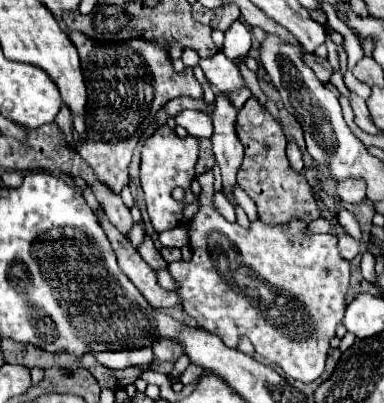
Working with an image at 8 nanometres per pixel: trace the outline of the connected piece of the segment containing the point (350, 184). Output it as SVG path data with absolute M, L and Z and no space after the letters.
M347 179L347 181L341 181L337 183L337 195L341 197L341 201L347 201L347 203L361 203L365 201L365 191L367 191L367 185L363 179Z

